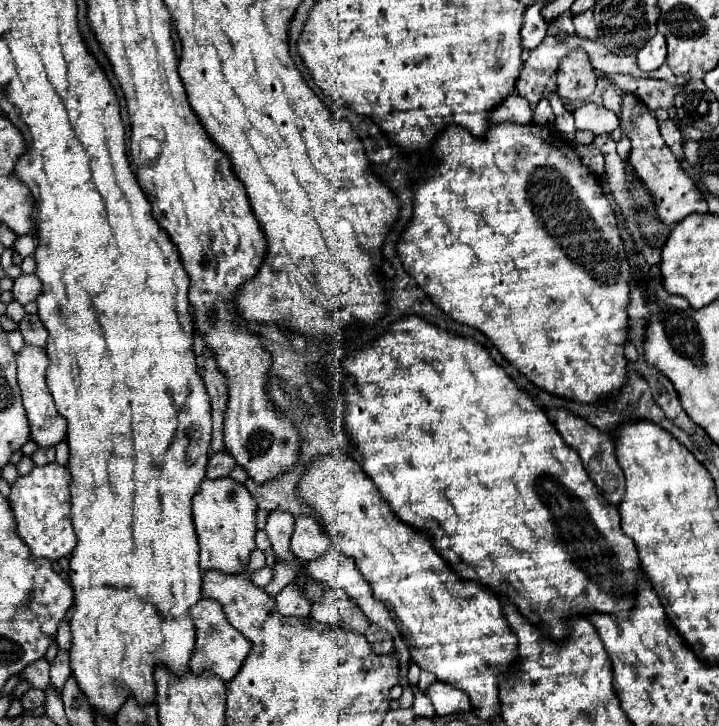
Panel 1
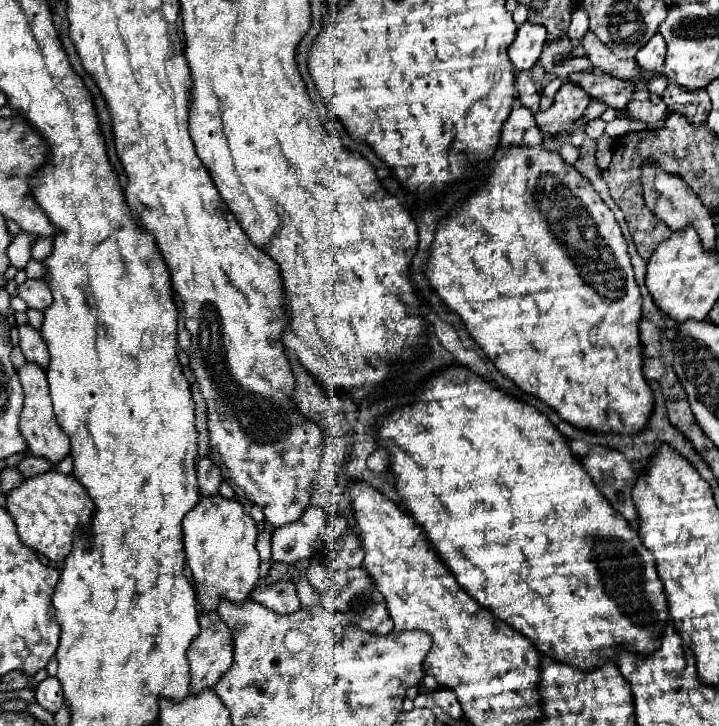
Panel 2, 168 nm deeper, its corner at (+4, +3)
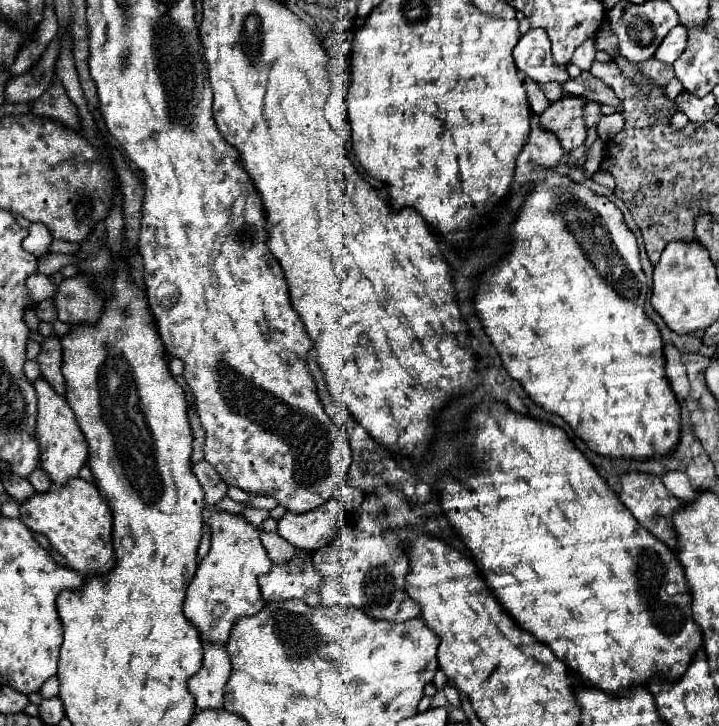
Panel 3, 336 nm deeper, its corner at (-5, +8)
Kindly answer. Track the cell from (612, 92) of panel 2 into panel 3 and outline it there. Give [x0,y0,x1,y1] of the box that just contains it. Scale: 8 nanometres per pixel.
[563,70,621,106]

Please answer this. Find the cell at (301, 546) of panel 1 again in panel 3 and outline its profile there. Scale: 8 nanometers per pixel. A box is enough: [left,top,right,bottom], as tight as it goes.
[277,498,346,552]

